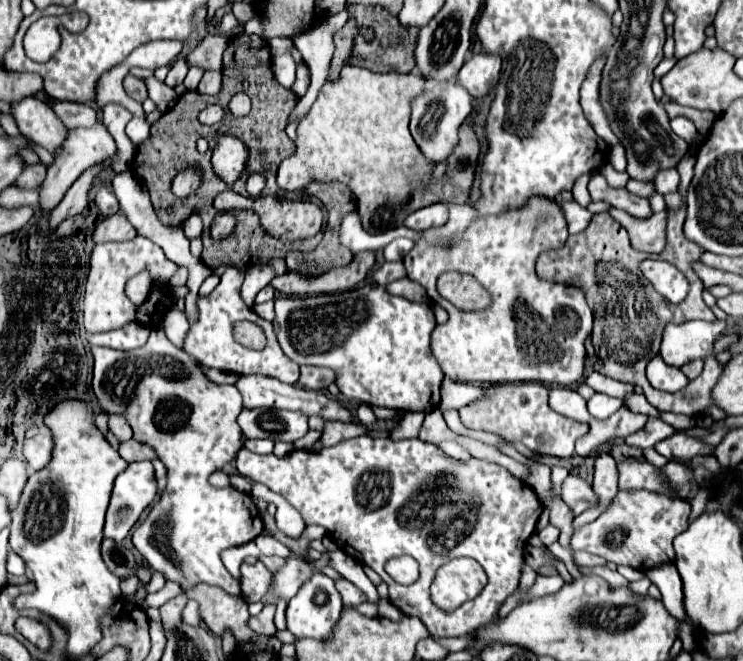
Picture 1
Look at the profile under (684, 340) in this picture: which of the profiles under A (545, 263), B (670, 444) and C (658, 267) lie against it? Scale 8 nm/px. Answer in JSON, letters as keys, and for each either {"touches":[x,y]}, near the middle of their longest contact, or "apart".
{"A":{"touches":[678,323]},"B":"apart","C":"apart"}

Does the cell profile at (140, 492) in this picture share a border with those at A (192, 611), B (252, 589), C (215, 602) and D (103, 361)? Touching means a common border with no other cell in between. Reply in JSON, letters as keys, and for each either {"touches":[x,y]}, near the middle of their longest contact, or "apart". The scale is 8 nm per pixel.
{"A":"apart","B":"apart","C":"apart","D":{"touches":[149,505]}}

